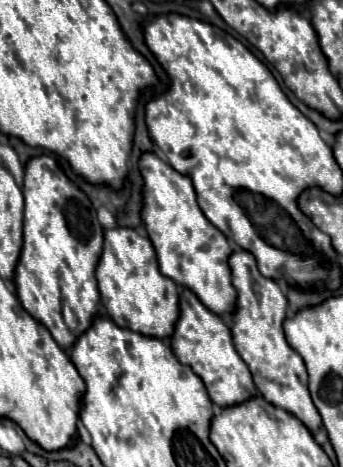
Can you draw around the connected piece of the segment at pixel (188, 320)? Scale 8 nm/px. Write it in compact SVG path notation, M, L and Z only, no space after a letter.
M183 288L179 296L179 318L169 342L177 360L189 366L203 380L209 398L217 406L233 406L257 394L251 372L233 346L229 326L221 320L219 314L211 312L189 288Z

